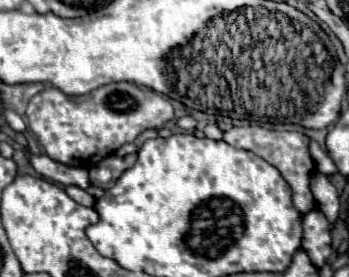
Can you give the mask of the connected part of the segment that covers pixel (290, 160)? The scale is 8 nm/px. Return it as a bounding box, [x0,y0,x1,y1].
[224,125,316,215]

